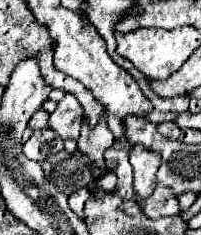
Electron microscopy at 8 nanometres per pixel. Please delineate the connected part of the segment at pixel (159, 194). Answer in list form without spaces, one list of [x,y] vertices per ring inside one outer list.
[[[162,183],[156,185],[154,193],[142,201],[138,201],[138,205],[142,207],[144,215],[150,219],[160,219],[160,217],[168,217],[168,215],[178,215],[180,207],[178,207],[178,199],[174,195],[174,191]]]

